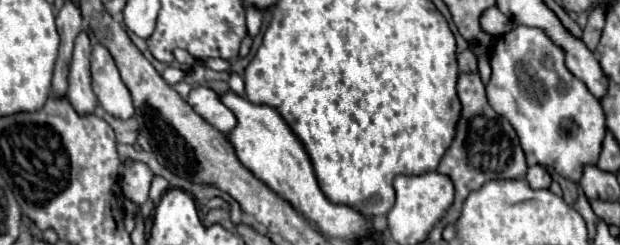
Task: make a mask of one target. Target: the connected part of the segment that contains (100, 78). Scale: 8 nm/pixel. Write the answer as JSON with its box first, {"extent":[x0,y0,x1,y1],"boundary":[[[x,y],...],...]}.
{"extent":[90,44,134,120],"boundary":[[[102,44],[92,46],[90,64],[92,64],[92,90],[98,98],[98,104],[110,116],[118,120],[130,120],[134,116],[132,96],[120,78],[114,58]]]}

